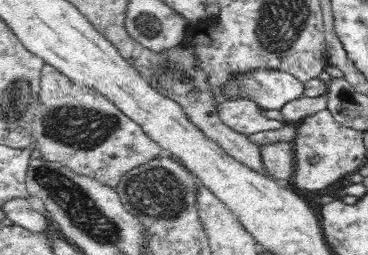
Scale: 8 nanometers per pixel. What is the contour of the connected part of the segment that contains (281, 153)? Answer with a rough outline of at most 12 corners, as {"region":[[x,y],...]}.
{"region":[[259,144],[266,175],[289,182],[294,172],[292,144]]}

